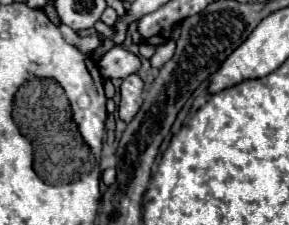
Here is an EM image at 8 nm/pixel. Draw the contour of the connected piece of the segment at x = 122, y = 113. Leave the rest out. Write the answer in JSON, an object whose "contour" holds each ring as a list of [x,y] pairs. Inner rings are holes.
{"contour":[[[129,75],[121,83],[121,103],[119,103],[119,117],[129,123],[137,115],[142,103],[143,81],[137,75]]]}

